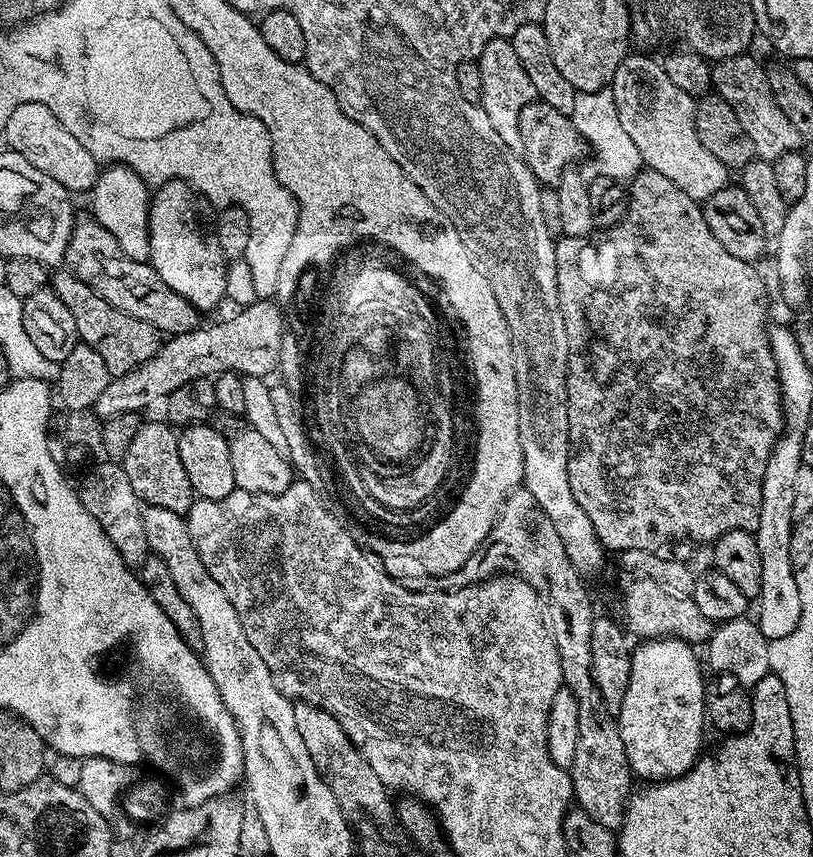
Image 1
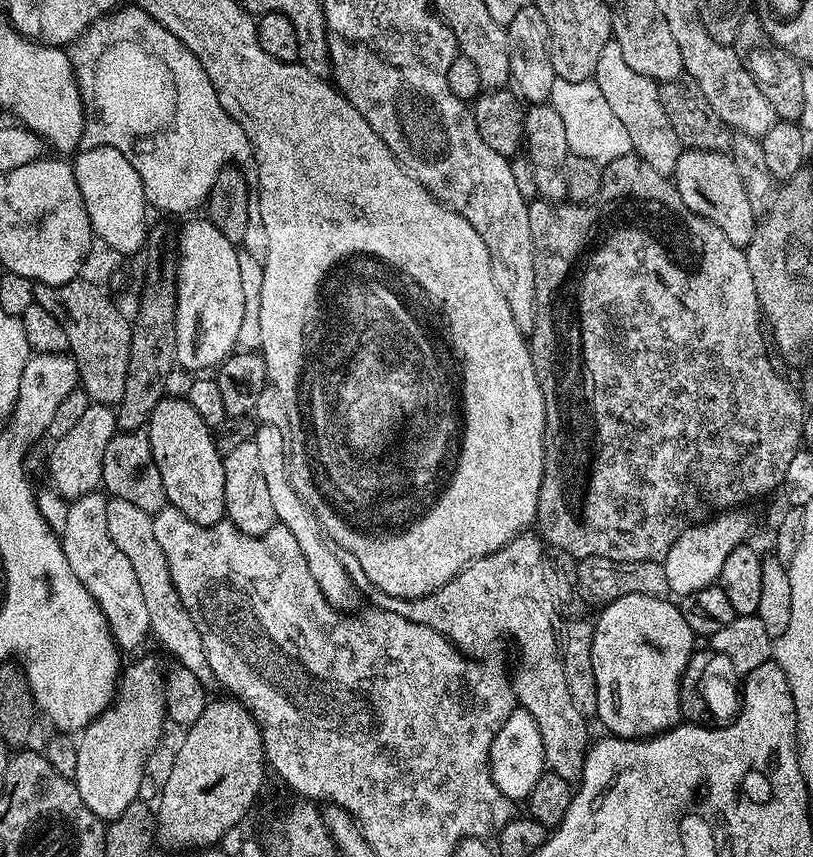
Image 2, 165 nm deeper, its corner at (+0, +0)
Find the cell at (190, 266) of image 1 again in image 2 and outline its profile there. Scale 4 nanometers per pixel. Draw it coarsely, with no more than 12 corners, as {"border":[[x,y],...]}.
{"border":[[178,232],[176,363],[215,369],[242,327],[238,248]]}

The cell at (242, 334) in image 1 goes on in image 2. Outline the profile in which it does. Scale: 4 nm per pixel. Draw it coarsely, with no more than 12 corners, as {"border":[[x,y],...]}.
{"border":[[89,403],[51,445],[49,481],[65,501],[101,487],[115,411]]}

